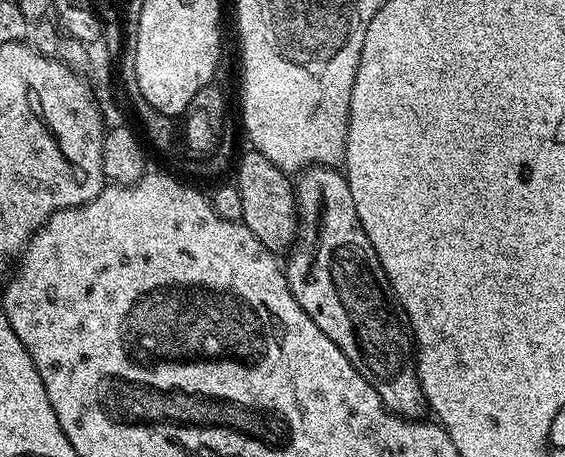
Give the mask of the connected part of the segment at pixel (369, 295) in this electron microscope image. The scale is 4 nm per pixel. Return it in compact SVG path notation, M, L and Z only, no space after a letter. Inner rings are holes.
M313 166L301 171L298 179L294 188L301 197L320 196L312 265L307 268L300 264L286 272L298 306L346 354L354 370L378 390L385 406L397 416L423 417L420 415L426 412L426 401L416 373L414 337L408 316L392 295L386 270L382 270L374 246L370 246L370 238L362 230L354 198L350 198L347 176L332 166Z

